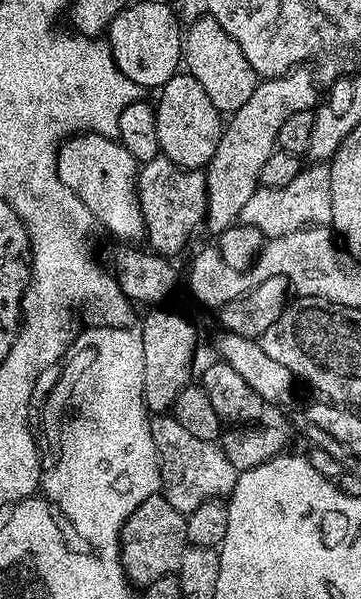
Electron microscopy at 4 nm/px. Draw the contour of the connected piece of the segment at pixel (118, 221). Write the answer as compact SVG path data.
M78 133L69 137L60 146L56 154L56 170L66 187L78 195L80 202L92 212L93 218L100 221L116 237L141 236L144 228L144 219L140 215L140 196L136 194L136 179L138 176L138 163L126 147L120 145L119 140L103 137L97 133Z

